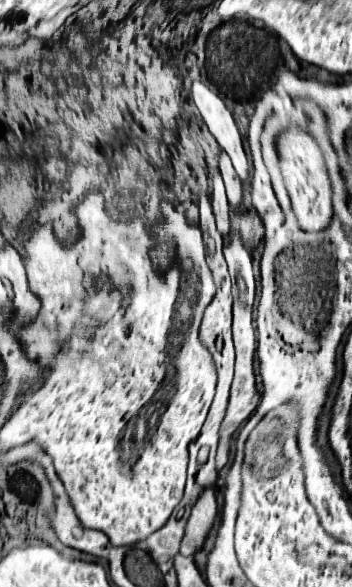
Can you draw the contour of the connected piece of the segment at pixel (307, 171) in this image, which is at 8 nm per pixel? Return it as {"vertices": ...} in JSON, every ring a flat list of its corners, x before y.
{"vertices":[[288,128,284,136,280,136,280,168,286,182,286,190,292,200,294,214,302,230,324,230,332,218,332,204,330,204,330,186,328,186,328,172,324,158,316,146,316,142,302,130]]}

